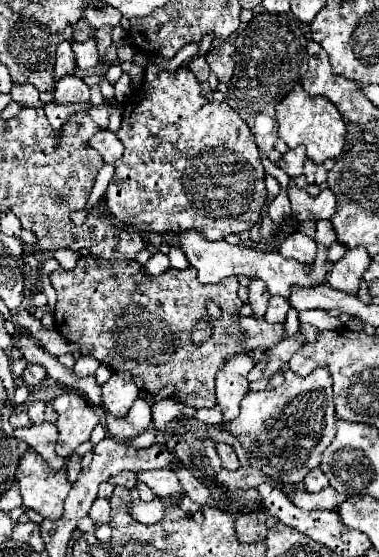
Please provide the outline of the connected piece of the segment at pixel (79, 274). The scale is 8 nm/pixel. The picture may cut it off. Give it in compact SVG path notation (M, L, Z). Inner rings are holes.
M89 254L89 256L79 256L77 266L75 266L73 270L63 270L63 268L55 270L55 272L49 276L49 280L51 280L51 286L57 290L57 306L55 306L55 314L53 314L53 318L55 318L55 330L57 330L59 334L63 334L67 342L71 342L71 344L75 344L75 346L79 346L79 348L81 348L81 346L93 346L91 356L97 358L101 364L109 366L113 372L131 372L135 384L137 384L139 390L143 390L143 392L157 394L157 392L161 392L167 384L173 384L175 394L177 394L177 398L179 398L181 404L185 404L185 406L195 406L195 408L213 408L213 406L217 406L217 400L215 400L215 376L217 376L217 372L223 368L223 362L227 362L227 358L229 358L231 354L251 354L251 350L243 350L243 342L239 342L239 326L235 326L235 322L239 322L239 310L241 310L241 306L243 306L243 302L241 302L239 296L237 296L237 288L239 288L237 278L225 278L225 280L219 282L219 284L201 284L201 282L197 280L197 270L191 268L191 266L189 266L187 270L167 268L167 272L163 272L163 274L159 274L159 276L151 276L151 274L147 274L145 268L143 268L141 264L137 264L135 260L103 260L103 258L95 258L95 256ZM205 300L213 300L215 304L221 306L221 312L223 312L221 318L211 320L211 318L205 314ZM201 320L205 320L205 322L211 324L211 336L209 336L205 342L201 342L201 346L197 346L197 344L193 344L191 334L193 334L193 326L195 326L197 322L201 322Z

